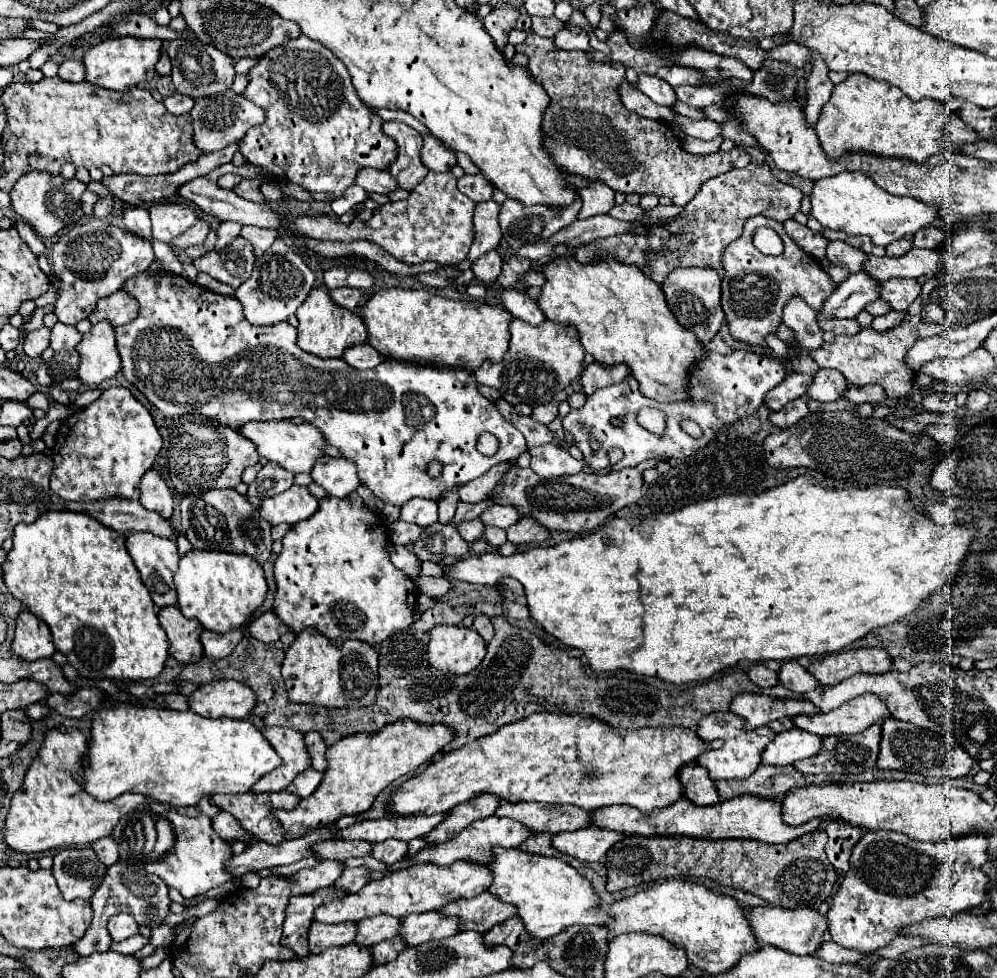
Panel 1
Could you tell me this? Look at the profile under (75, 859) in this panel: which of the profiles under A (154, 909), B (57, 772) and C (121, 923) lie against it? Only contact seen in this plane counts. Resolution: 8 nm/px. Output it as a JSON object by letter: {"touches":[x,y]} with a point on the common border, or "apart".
{"A":{"touches":[98,884]},"B":{"touches":[75,846]},"C":"apart"}

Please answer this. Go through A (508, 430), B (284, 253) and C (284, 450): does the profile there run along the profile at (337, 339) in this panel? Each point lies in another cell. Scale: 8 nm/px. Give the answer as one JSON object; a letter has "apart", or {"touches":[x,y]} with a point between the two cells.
{"A":{"touches":[310,352]},"B":{"touches":[304,300]},"C":"apart"}

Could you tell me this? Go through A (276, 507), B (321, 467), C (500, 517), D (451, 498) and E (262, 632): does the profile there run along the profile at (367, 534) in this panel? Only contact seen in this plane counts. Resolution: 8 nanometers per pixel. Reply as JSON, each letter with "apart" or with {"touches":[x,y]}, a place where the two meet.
{"A":{"touches":[308,516]},"B":{"touches":[341,497]},"C":"apart","D":"apart","E":{"touches":[281,620]}}

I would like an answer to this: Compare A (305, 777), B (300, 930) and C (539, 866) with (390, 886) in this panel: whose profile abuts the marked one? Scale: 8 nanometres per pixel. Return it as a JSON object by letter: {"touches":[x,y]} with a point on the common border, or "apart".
{"A":"apart","B":{"touches":[325,903]},"C":{"touches":[491,876]}}

